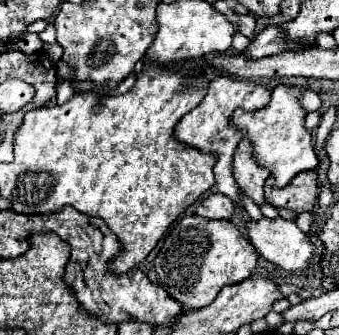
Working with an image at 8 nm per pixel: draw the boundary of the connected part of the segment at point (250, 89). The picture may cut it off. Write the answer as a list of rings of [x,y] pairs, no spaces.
[[[216,76],[208,84],[208,90],[206,90],[202,102],[196,108],[192,108],[188,114],[184,114],[182,120],[174,128],[174,136],[176,136],[178,142],[192,146],[200,152],[216,156],[216,164],[214,164],[216,188],[218,188],[220,194],[228,196],[240,208],[242,222],[248,222],[250,216],[246,214],[246,210],[242,206],[242,190],[238,188],[234,176],[232,176],[232,158],[234,158],[234,150],[236,150],[238,142],[242,140],[242,132],[230,128],[230,116],[236,108],[244,108],[248,112],[254,112],[254,110],[266,106],[268,102],[270,102],[270,90],[266,90],[266,86],[260,86],[256,82],[236,80],[236,78],[230,78],[230,76]]]

